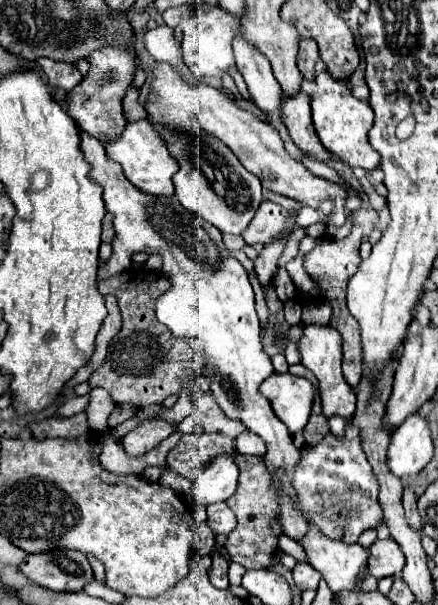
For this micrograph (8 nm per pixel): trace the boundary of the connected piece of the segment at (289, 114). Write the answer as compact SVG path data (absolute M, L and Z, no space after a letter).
M303 90L295 92L295 94L281 94L281 116L283 116L283 124L289 130L289 136L293 138L293 142L307 154L321 158L321 160L329 160L329 152L325 150L325 146L321 146L321 140L317 138L313 120L311 120L311 110L309 110L309 94L305 94Z

